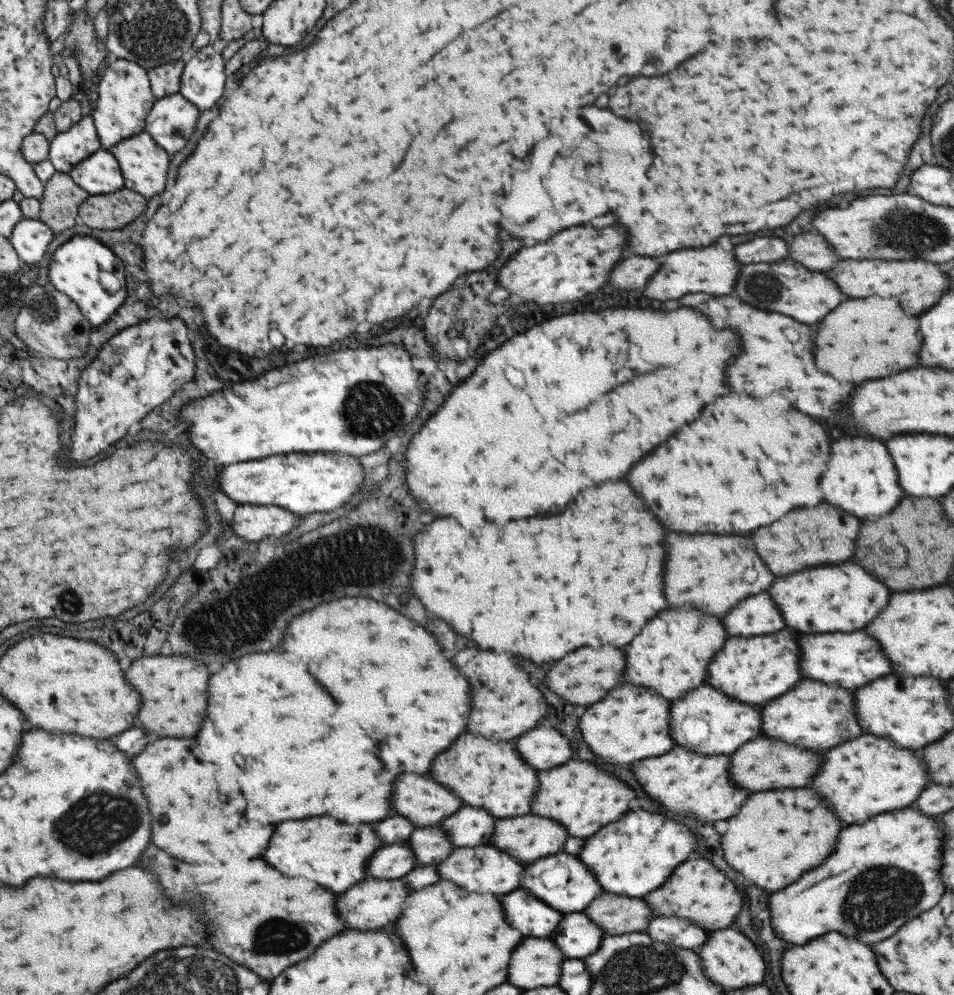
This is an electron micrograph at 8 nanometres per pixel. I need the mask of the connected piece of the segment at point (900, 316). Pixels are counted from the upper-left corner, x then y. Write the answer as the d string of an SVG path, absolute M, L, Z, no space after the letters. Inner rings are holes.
M896 297L850 298L834 312L816 324L816 362L822 372L832 374L836 380L846 378L856 384L864 380L876 380L892 376L914 366L920 366L920 348L922 332L916 314L908 310L906 304L900 304ZM842 374L842 376L838 376Z

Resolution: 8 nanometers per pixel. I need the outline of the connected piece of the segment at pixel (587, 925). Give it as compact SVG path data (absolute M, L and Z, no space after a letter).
M580 912L566 913L556 925L550 941L560 947L568 959L584 959L594 954L606 936L594 921Z

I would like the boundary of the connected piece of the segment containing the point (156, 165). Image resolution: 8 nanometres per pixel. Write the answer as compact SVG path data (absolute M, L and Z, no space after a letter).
M144 131L128 140L122 140L108 151L114 154L120 163L120 171L124 177L124 186L127 189L138 192L146 199L152 198L164 192L168 184L168 168L170 168L170 155L158 143Z

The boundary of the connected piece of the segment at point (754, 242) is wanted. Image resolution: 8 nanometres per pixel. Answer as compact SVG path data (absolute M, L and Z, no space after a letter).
M768 236L742 241L734 246L732 251L734 251L736 259L744 265L782 260L782 258L788 257L790 247L785 238Z

